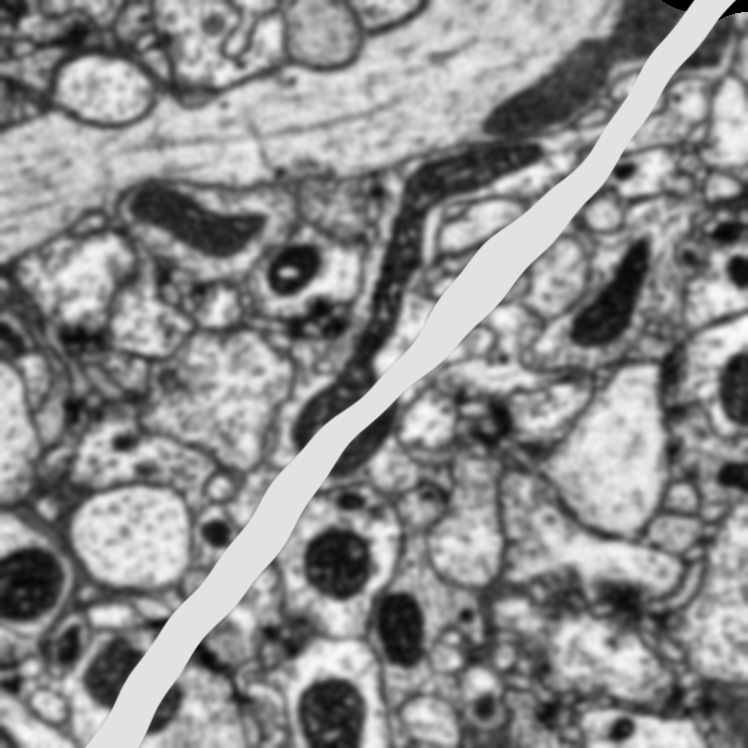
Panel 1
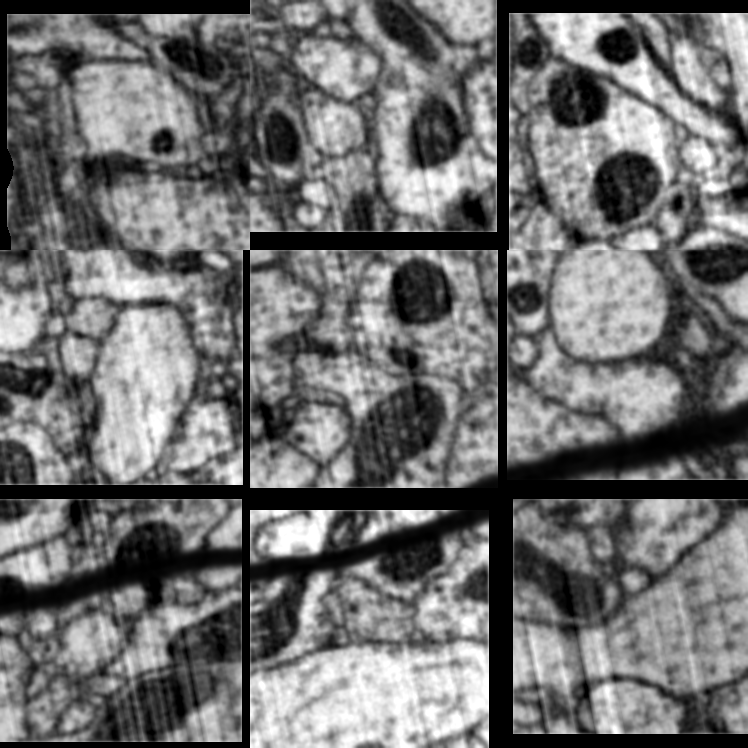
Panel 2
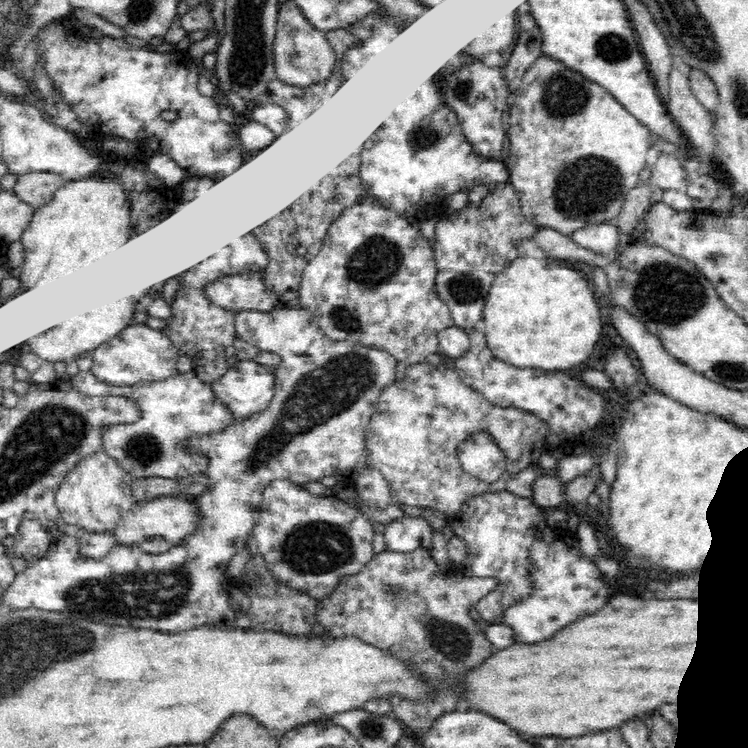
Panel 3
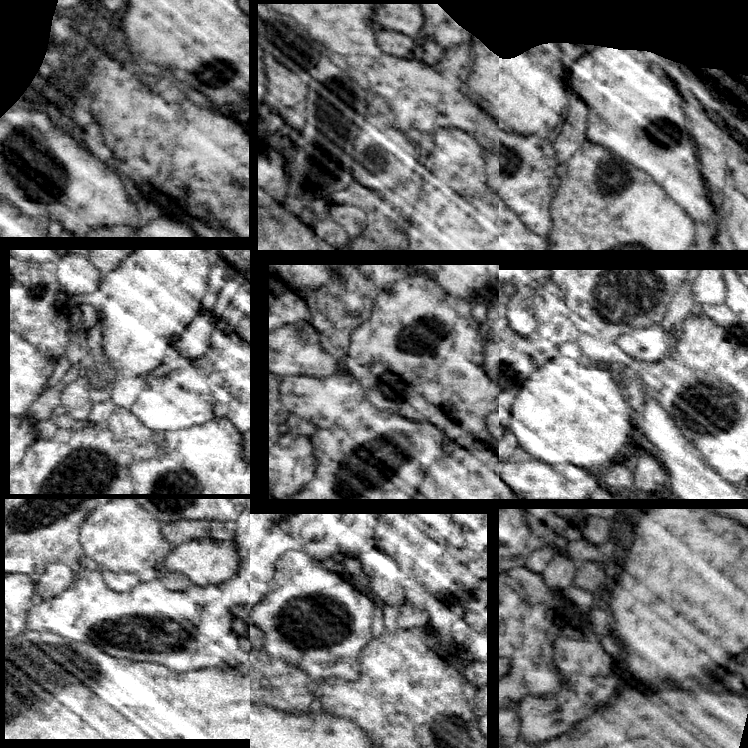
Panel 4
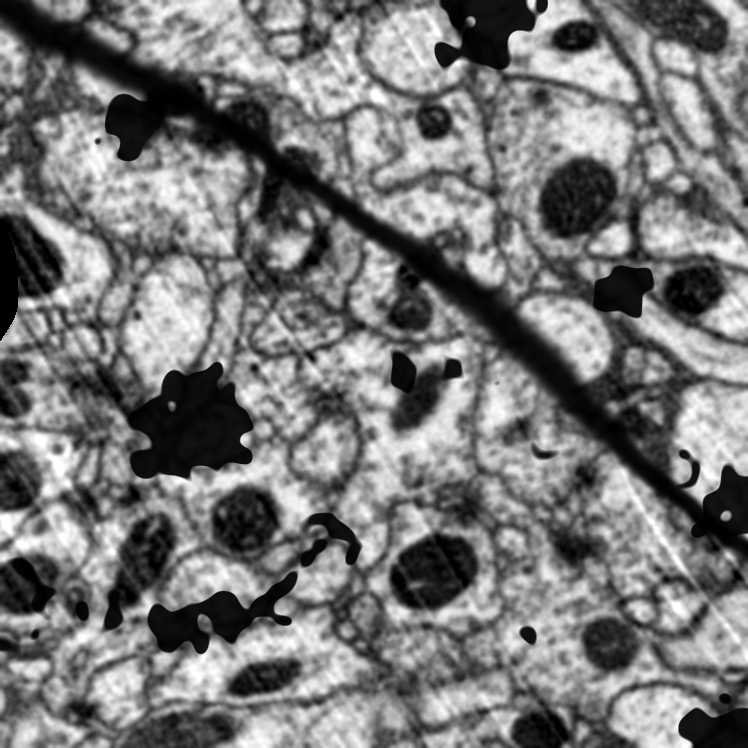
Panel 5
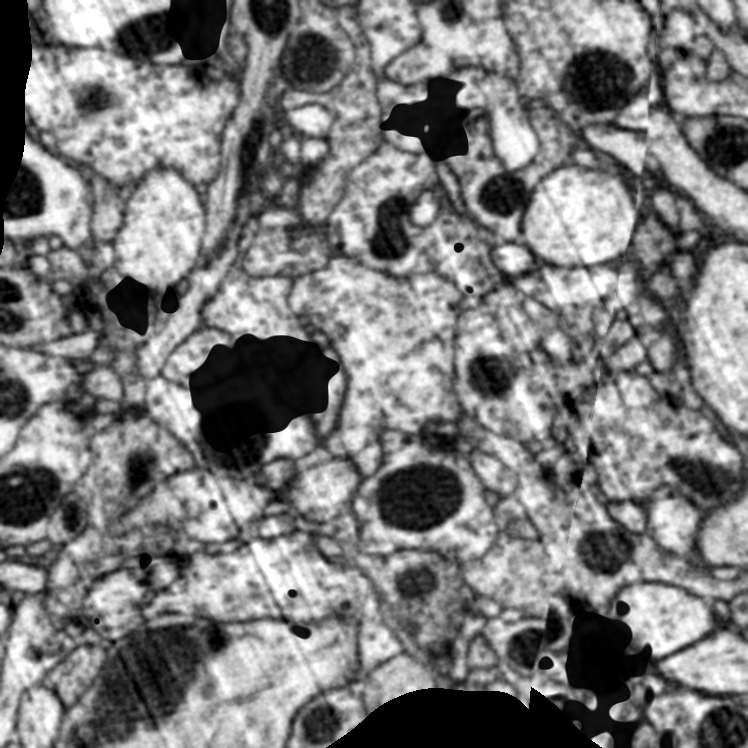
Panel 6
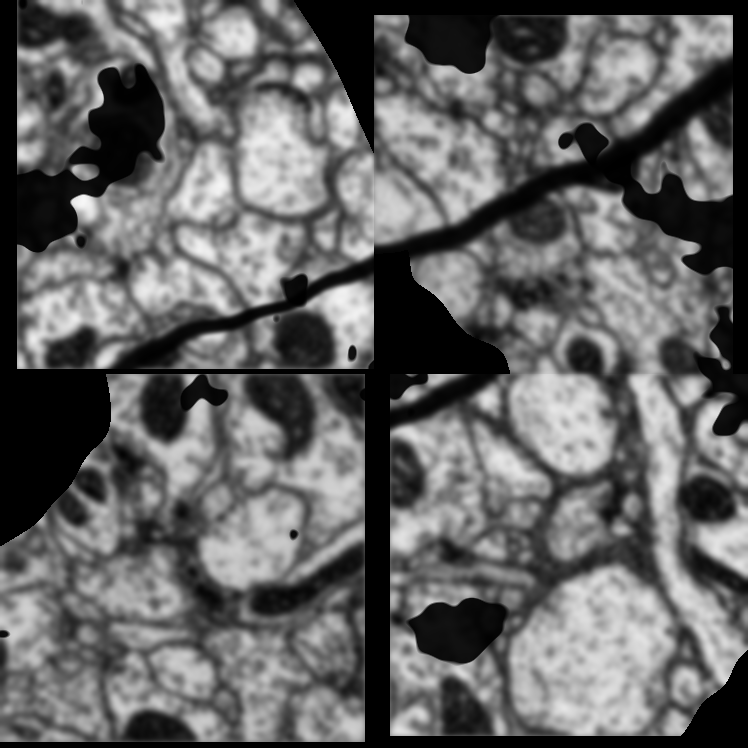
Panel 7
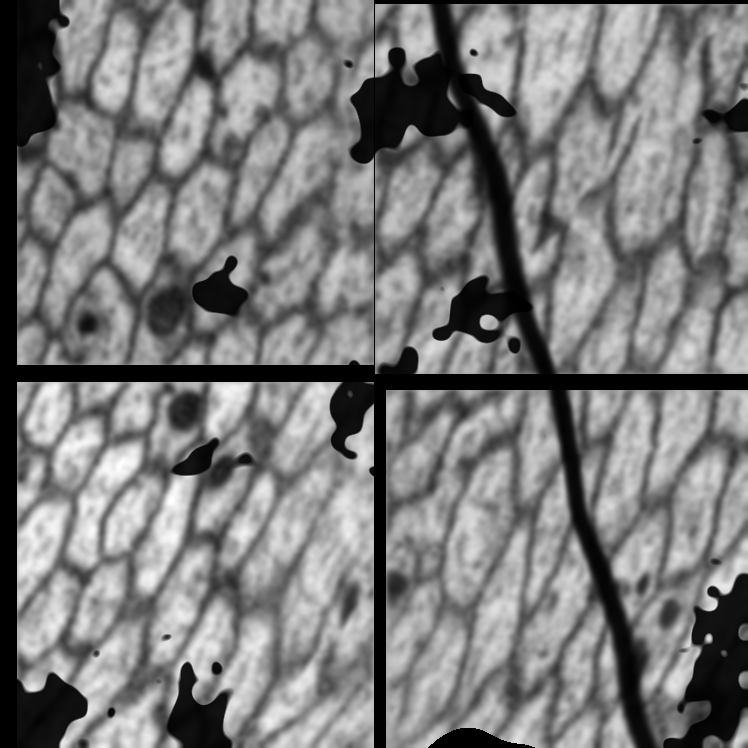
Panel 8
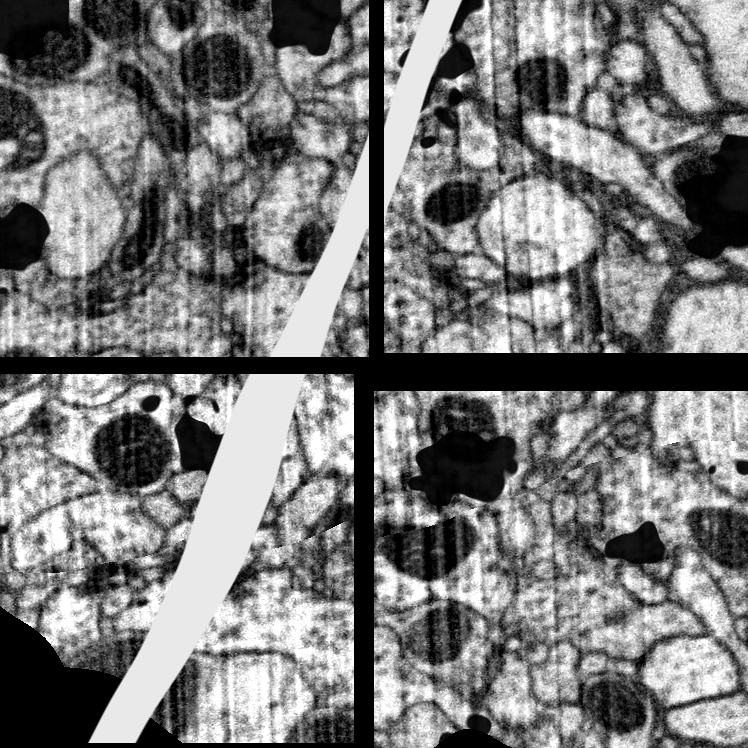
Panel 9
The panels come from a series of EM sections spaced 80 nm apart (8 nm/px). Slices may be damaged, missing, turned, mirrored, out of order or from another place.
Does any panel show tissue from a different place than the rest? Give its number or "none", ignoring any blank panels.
8

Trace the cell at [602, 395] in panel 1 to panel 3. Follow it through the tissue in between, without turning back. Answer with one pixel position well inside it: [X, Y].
[72, 244]

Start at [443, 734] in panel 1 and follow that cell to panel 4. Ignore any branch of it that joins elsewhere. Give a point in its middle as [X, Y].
[383, 159]

